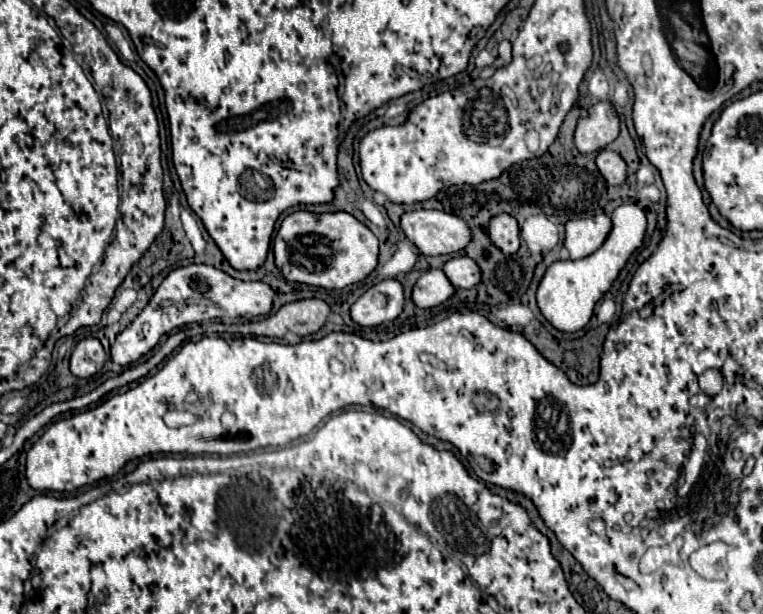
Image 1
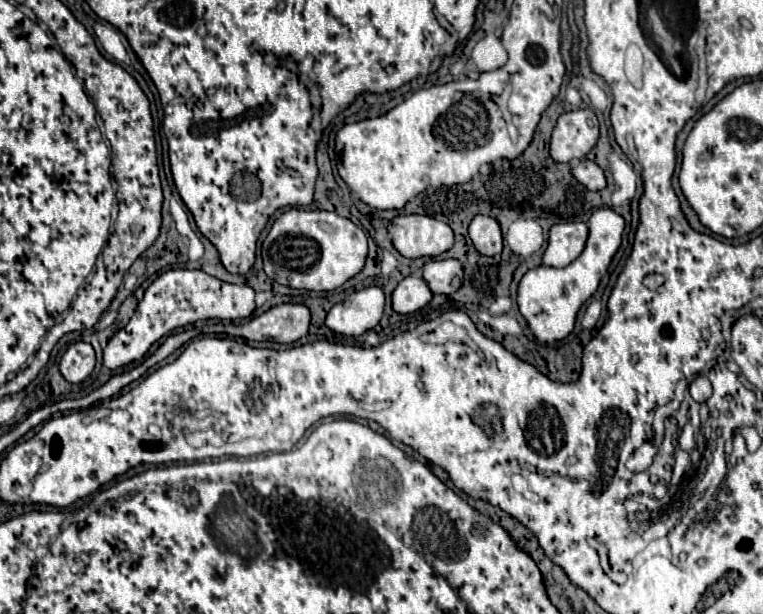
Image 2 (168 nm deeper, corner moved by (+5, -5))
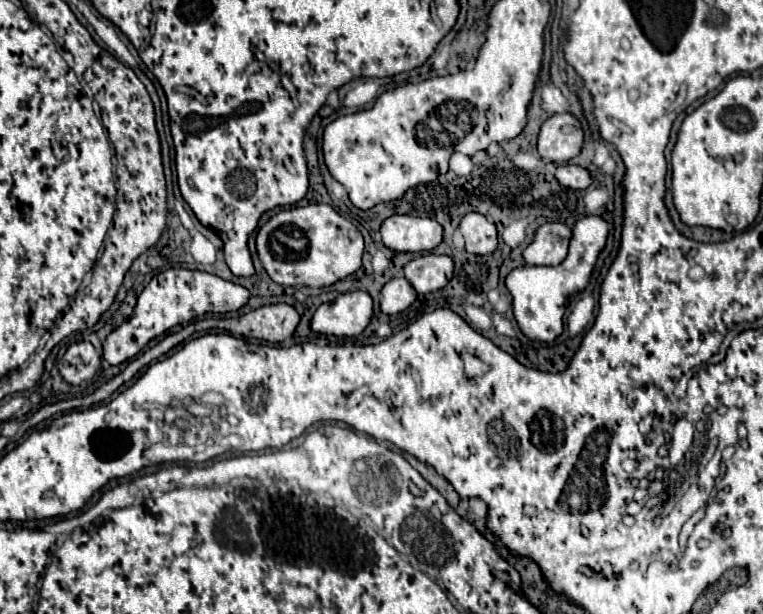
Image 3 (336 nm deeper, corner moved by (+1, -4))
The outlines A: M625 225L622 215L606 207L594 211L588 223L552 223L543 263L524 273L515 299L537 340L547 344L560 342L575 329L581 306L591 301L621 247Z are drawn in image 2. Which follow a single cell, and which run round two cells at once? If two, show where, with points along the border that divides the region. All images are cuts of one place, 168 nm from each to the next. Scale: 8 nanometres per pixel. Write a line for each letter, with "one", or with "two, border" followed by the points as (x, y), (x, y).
A: two, border (587, 223), (588, 235), (586, 242), (582, 251), (571, 262), (561, 267), (542, 264)

